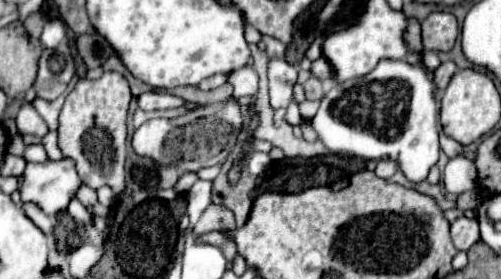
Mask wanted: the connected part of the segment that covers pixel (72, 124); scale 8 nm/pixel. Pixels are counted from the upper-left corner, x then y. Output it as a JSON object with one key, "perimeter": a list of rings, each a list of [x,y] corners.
{"perimeter":[[[105,71],[99,79],[79,79],[73,91],[67,95],[65,103],[83,103],[83,117],[73,111],[61,111],[59,115],[59,149],[65,157],[77,161],[77,171],[81,181],[91,189],[109,185],[115,193],[125,189],[125,139],[127,139],[127,107],[131,91],[123,75],[115,71]]]}

